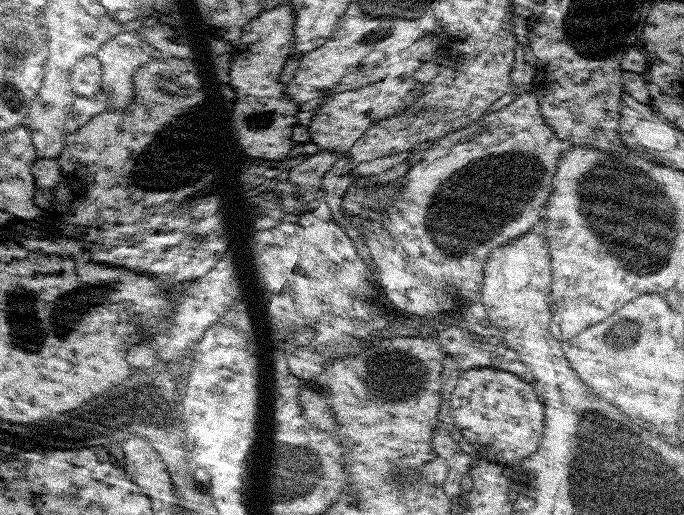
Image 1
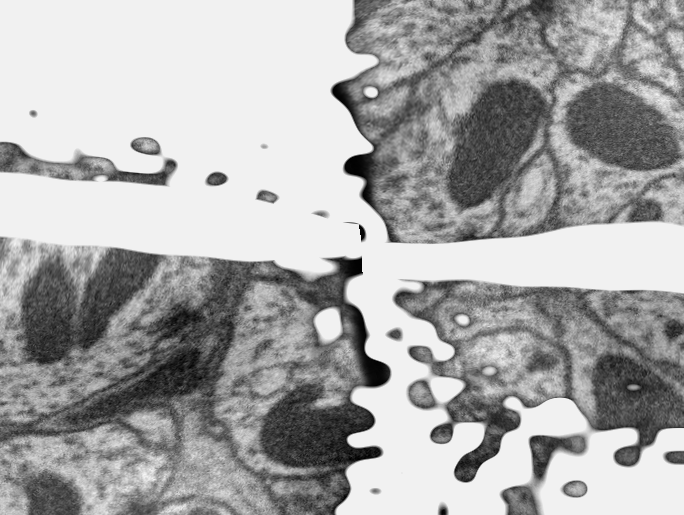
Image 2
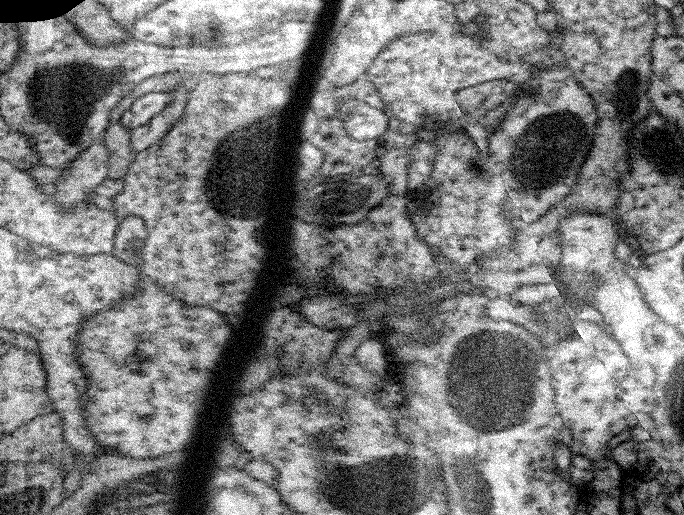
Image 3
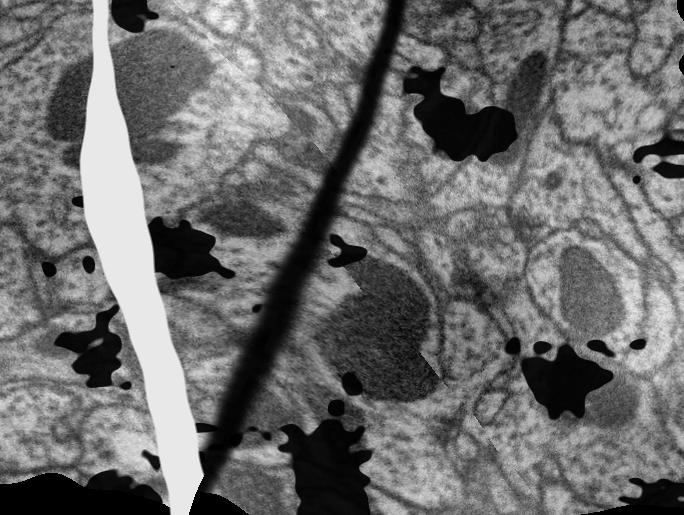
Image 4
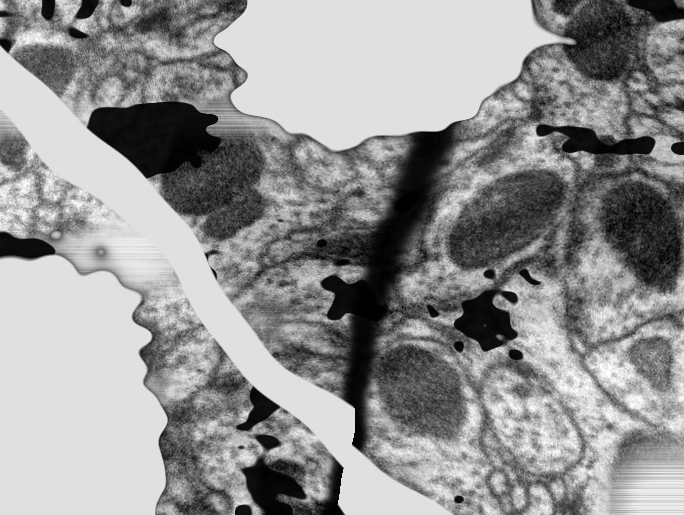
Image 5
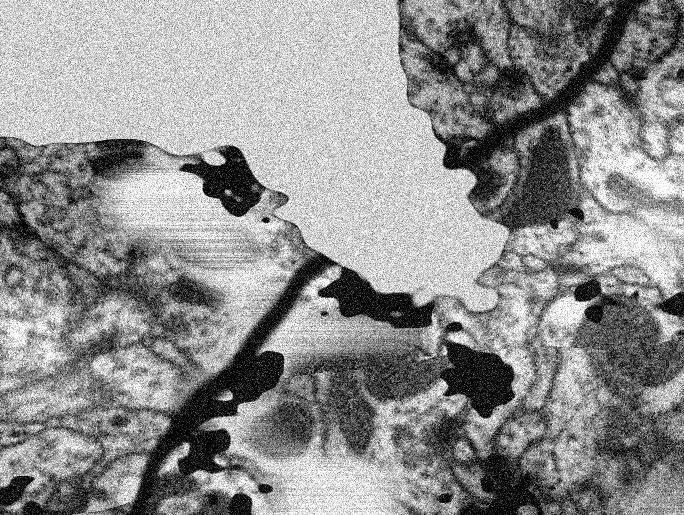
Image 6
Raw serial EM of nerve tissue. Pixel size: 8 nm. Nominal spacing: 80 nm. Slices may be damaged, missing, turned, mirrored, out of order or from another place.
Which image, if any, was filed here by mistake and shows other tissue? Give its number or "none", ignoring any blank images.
none

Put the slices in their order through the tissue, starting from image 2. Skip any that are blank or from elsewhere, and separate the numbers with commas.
2, 1, 5, 3, 4, 6

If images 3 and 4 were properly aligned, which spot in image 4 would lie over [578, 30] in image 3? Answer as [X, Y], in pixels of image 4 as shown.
[492, 14]

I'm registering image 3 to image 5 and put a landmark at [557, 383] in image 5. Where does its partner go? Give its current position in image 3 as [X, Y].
[608, 306]

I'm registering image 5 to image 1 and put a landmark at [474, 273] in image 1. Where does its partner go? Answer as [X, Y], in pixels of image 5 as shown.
[485, 285]

